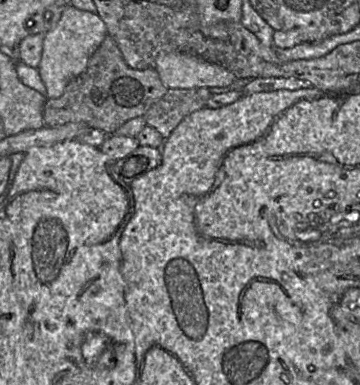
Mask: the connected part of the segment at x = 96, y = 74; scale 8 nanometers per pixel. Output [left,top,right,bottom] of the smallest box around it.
[43,35,168,135]

